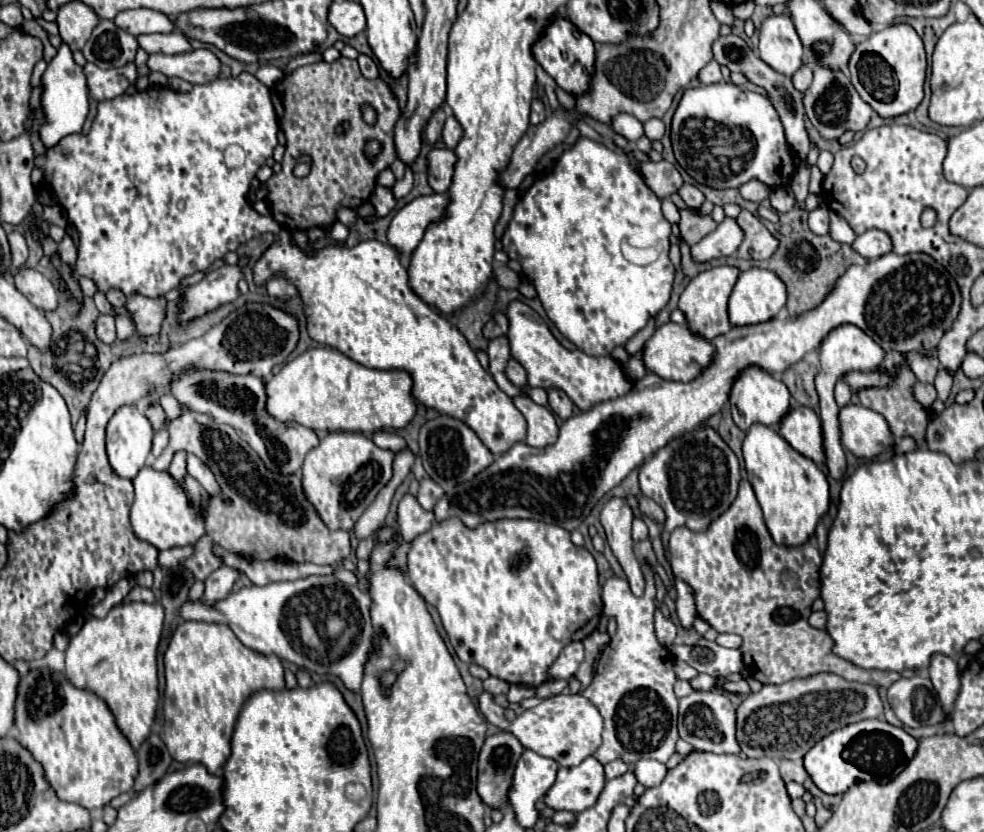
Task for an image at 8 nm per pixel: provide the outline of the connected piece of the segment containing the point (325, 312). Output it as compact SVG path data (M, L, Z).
M282 229L274 245L254 265L254 279L260 285L266 283L272 275L280 273L298 287L306 303L306 313L310 317L308 333L314 341L330 345L348 355L350 359L372 369L408 371L414 379L412 393L420 403L468 423L494 455L508 451L516 441L526 437L524 415L514 407L512 399L496 385L496 381L492 381L492 375L482 369L476 353L468 347L464 335L448 319L440 317L434 309L430 309L410 289L408 273L400 263L400 253L392 245L373 239L362 241L352 249L328 247L313 252L313 256L306 255L296 245L290 245L290 233Z

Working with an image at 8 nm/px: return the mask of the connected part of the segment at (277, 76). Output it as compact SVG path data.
M260 65L260 69L256 71L256 77L258 77L264 85L272 87L274 83L278 83L278 81L284 77L284 73L282 73L282 69L278 69L278 67L274 67L274 65Z

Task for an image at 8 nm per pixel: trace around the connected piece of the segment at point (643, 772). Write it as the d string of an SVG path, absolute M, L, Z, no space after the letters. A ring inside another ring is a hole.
M642 759L632 767L632 773L636 775L638 783L642 783L644 787L656 787L664 781L668 769L664 763L660 761L652 761L652 759Z

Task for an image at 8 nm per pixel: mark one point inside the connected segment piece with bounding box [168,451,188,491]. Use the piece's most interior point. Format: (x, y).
(177, 470)

